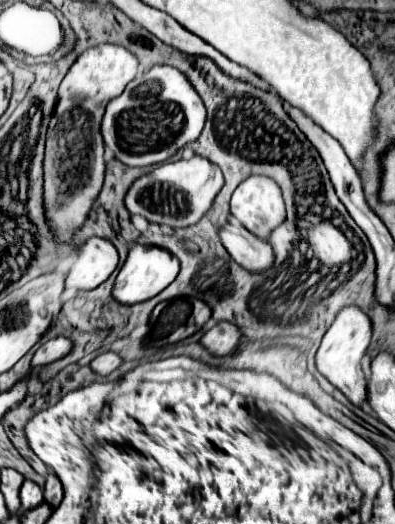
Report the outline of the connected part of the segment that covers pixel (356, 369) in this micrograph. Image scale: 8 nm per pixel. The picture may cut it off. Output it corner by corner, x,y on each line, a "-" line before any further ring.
348,306
342,312
338,312
334,324
328,328
328,332
322,338
322,344
316,352
316,368
322,376
326,376
354,406
364,406
368,402
368,382
362,372
362,356
370,344
372,336
372,324
368,316
356,308

